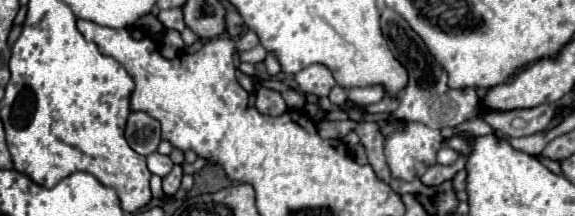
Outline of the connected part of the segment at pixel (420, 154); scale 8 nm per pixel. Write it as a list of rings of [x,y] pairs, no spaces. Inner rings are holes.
[[[406,123],[406,131],[396,131],[386,139],[386,159],[392,177],[412,181],[424,175],[428,165],[436,163],[436,153],[444,139],[440,129],[430,129],[422,123]]]

